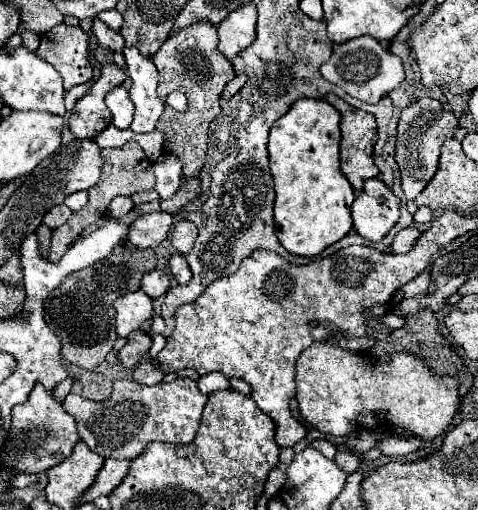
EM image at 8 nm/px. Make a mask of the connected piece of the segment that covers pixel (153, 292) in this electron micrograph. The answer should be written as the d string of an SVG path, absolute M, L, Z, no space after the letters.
M153 269L153 271L149 271L149 273L143 275L141 289L143 289L151 299L165 295L165 293L169 291L169 287L171 287L171 277L169 277L165 271L161 271L161 269Z

